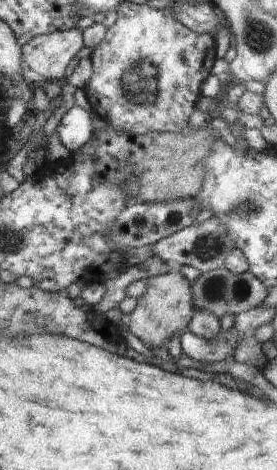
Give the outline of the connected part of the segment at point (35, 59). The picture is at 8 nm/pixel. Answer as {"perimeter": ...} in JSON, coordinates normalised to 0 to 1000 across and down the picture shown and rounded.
{"perimeter":[[[282,60],[130,77],[79,100],[87,172],[123,185],[155,172],[227,170],[242,140],[300,100],[300,70]]]}

